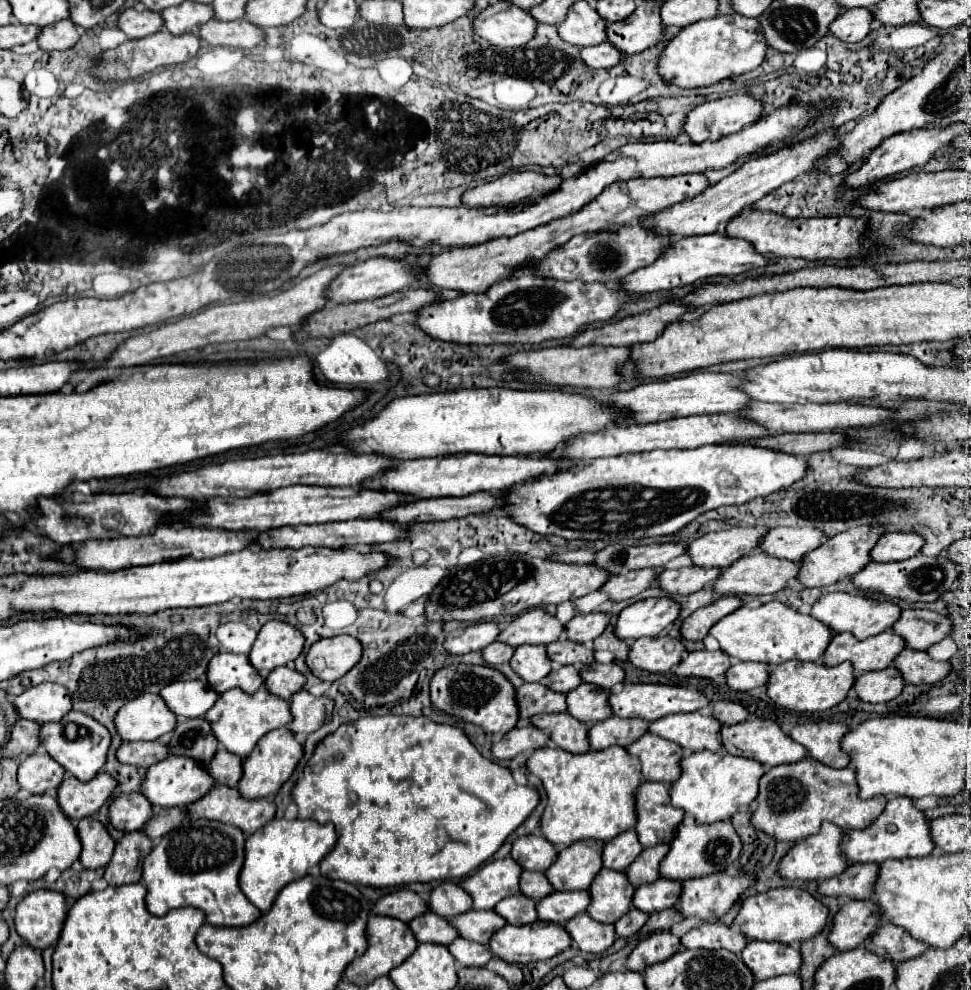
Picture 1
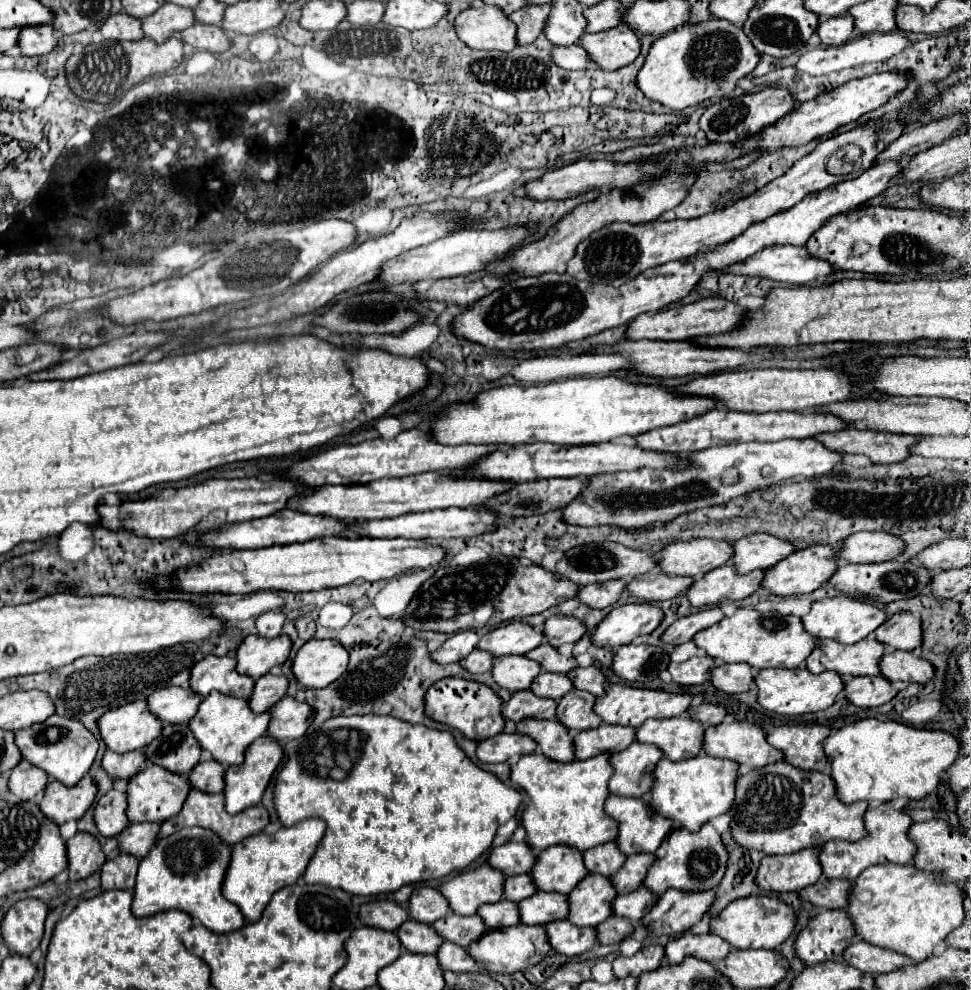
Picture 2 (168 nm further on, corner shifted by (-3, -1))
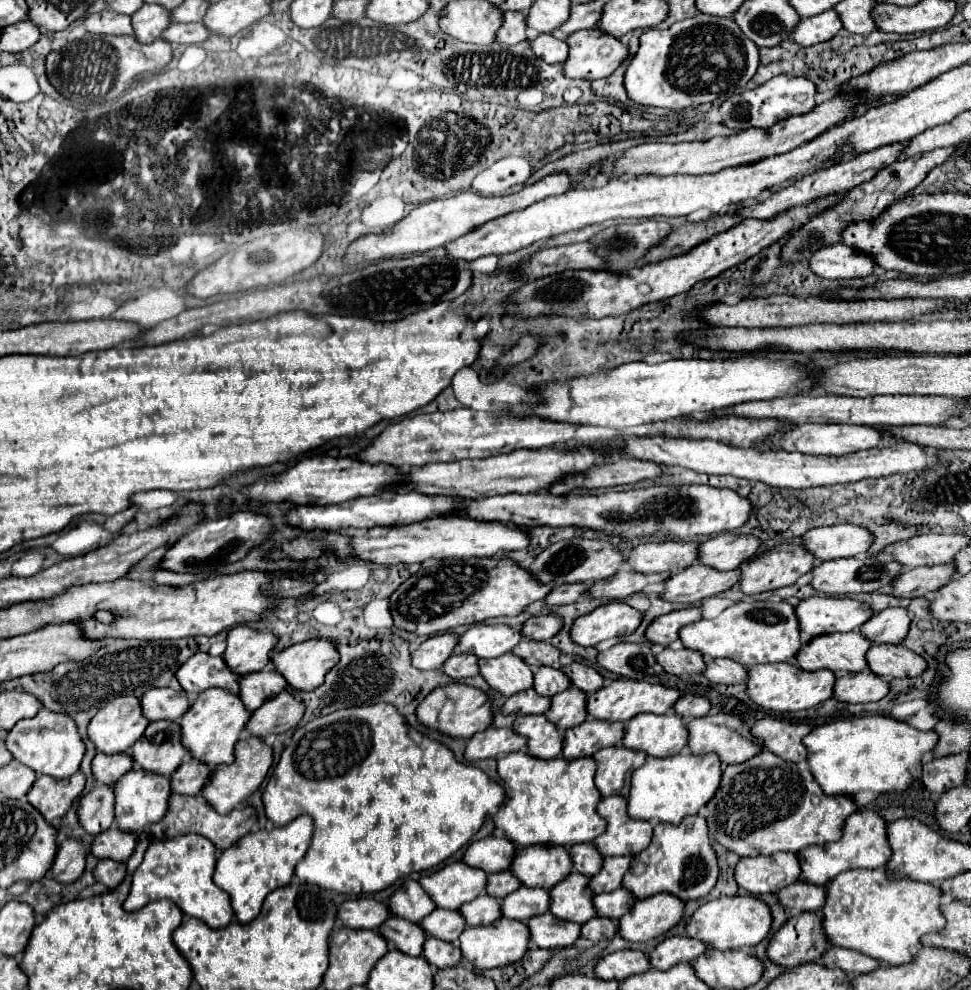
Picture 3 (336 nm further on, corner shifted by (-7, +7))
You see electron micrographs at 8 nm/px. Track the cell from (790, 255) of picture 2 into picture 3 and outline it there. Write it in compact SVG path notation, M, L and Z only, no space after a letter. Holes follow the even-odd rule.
M839 242L817 250L809 260L809 266L817 276L829 280L851 280L871 276L877 262L869 254Z

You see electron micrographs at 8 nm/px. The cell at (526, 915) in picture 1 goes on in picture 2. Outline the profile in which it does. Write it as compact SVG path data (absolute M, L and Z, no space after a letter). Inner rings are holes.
M499 900L497 904L483 904L477 914L483 918L485 926L489 930L505 928L505 926L515 926L521 922L521 916L517 912L517 904L511 900Z

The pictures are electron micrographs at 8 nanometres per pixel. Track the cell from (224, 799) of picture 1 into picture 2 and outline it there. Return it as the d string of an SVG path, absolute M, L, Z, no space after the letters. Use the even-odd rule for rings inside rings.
M191 790L189 798L185 800L183 804L183 810L175 816L175 822L173 820L165 820L165 824L161 824L161 832L159 832L159 838L161 836L169 836L185 826L203 826L203 828L211 828L213 832L217 832L227 844L235 844L235 842L241 842L243 838L247 836L253 836L257 832L261 832L265 826L269 824L269 812L257 804L257 806L251 806L239 814L229 814L225 812L225 794L205 794L205 792L197 792L197 790Z

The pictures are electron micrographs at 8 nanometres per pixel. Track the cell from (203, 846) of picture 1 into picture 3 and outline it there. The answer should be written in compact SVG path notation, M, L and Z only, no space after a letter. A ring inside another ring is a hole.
M185 834L167 842L149 844L141 866L131 874L131 890L123 908L133 912L143 908L147 902L169 898L179 910L191 918L203 920L211 928L225 928L233 920L233 910L225 890L217 888L211 880L217 860L217 848L205 836Z

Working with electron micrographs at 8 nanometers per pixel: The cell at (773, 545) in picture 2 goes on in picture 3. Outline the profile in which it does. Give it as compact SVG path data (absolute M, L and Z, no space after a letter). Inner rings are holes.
M717 534L697 548L697 562L715 568L715 570L735 570L745 560L753 558L759 548L755 536L737 536L737 534Z

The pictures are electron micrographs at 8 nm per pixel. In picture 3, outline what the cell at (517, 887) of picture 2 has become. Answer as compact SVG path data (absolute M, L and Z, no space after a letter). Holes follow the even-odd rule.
M499 872L499 874L489 874L489 884L487 884L487 894L493 898L505 898L507 894L515 892L519 888L519 880L511 872Z

